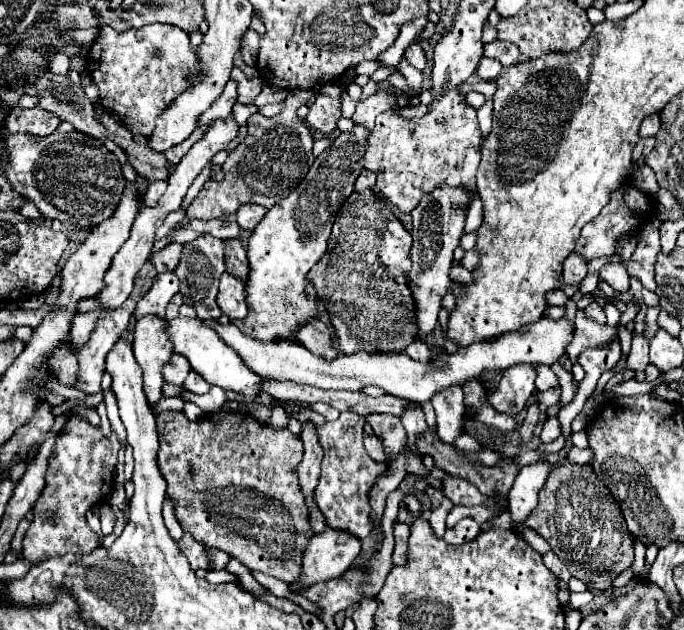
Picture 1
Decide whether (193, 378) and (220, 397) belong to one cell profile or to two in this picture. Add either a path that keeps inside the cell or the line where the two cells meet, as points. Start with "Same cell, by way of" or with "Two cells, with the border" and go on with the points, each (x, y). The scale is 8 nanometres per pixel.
Two cells, with the border (186, 391), (198, 395), (203, 395), (209, 392), (213, 385)

